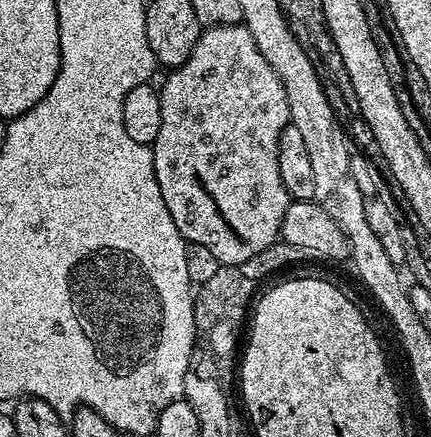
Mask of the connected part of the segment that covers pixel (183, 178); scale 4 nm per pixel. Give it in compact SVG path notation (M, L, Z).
M210 25L202 28L199 43L195 43L195 51L191 51L187 63L168 74L162 85L159 85L163 116L159 135L151 146L153 162L155 163L155 179L159 179L159 191L163 191L163 203L167 203L167 211L171 211L171 219L175 219L175 227L179 227L179 235L188 244L198 244L207 247L220 266L244 266L244 261L257 257L265 248L272 246L281 236L281 224L285 209L289 206L290 198L283 187L283 179L279 179L279 135L284 133L285 126L290 124L287 93L279 75L263 59L263 51L255 47L255 39L251 39L251 31L244 25Z

